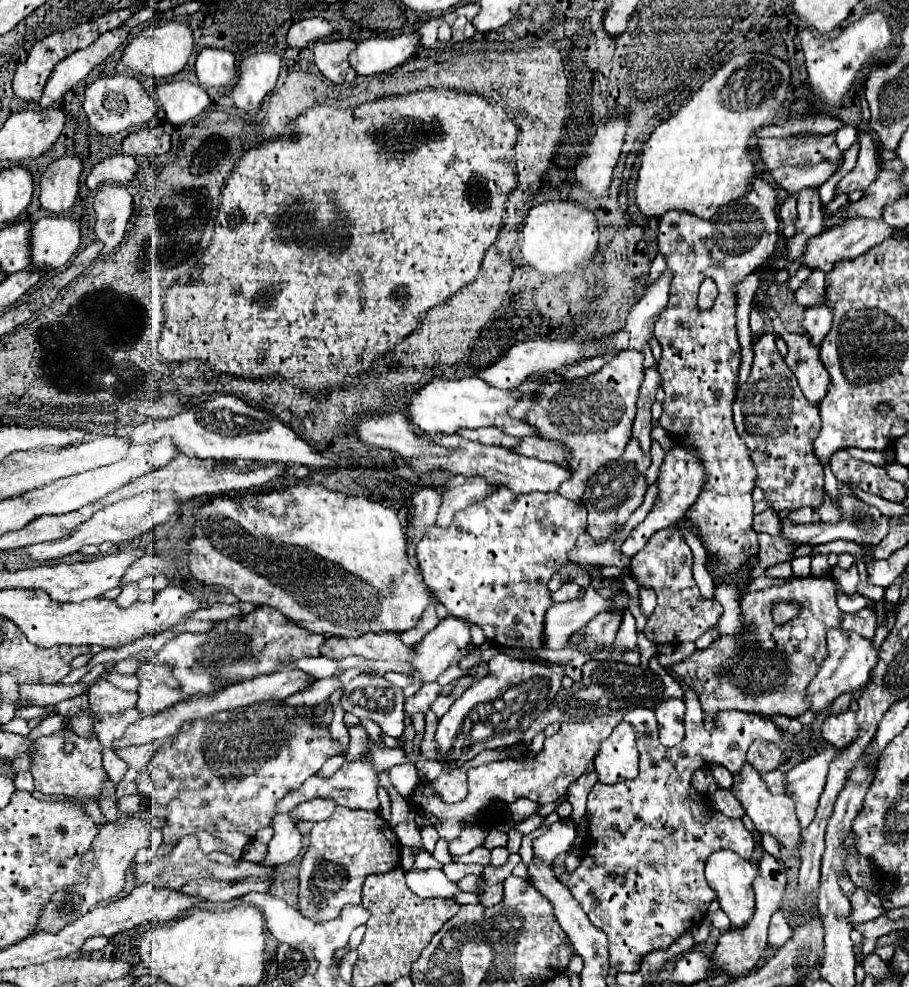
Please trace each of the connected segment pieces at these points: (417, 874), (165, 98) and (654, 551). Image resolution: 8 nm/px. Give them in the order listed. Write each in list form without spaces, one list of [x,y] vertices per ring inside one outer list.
[[[428,869],[428,871],[406,871],[408,887],[420,897],[442,897],[442,899],[456,899],[460,887],[452,883],[442,869]]]
[[[188,81],[164,83],[156,89],[156,93],[158,93],[158,103],[166,111],[166,119],[172,125],[182,125],[194,119],[210,103],[208,93],[202,87]]]
[[[676,527],[662,529],[650,537],[646,549],[632,557],[632,567],[642,585],[656,591],[658,605],[646,623],[646,637],[656,645],[674,645],[674,641],[696,641],[706,629],[718,623],[722,605],[714,599],[702,599],[698,585],[692,577],[692,551],[688,549],[682,533]]]

